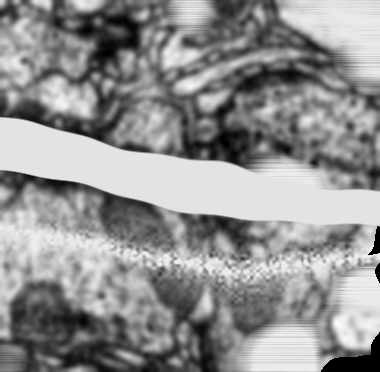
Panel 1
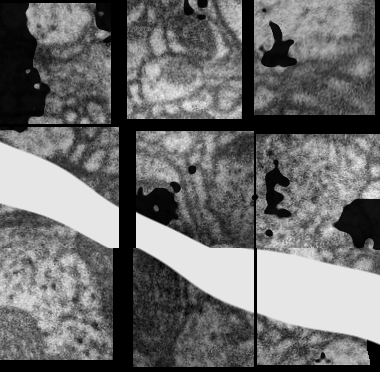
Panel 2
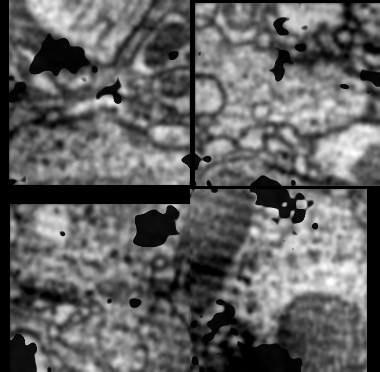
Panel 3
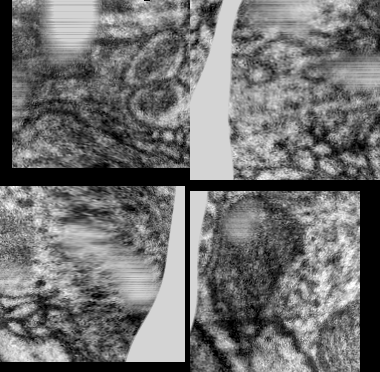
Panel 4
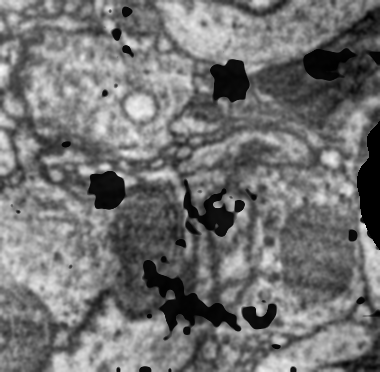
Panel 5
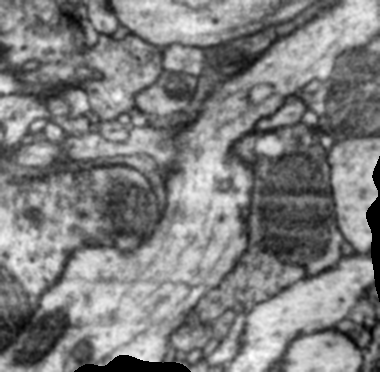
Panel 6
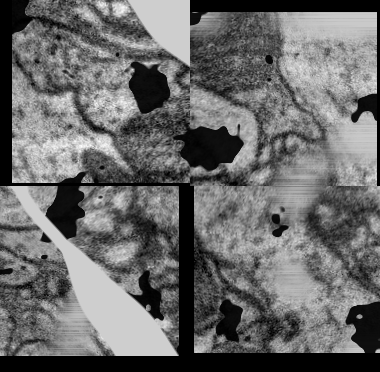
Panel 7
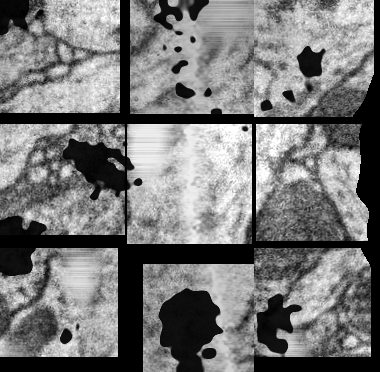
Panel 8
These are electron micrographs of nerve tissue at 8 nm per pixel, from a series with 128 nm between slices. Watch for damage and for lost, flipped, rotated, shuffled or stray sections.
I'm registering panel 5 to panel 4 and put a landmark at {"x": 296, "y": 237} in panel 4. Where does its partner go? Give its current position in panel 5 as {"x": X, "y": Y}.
{"x": 114, "y": 225}

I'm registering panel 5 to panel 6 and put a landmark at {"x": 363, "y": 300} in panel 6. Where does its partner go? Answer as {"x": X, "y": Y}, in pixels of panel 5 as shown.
{"x": 368, "y": 349}

